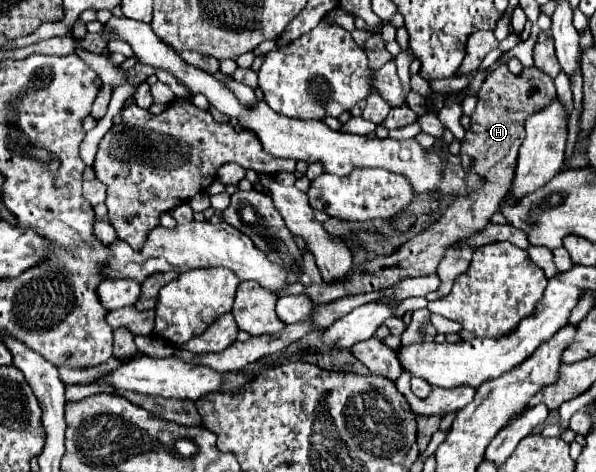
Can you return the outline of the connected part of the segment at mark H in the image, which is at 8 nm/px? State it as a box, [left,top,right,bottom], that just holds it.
[306,63,554,305]

